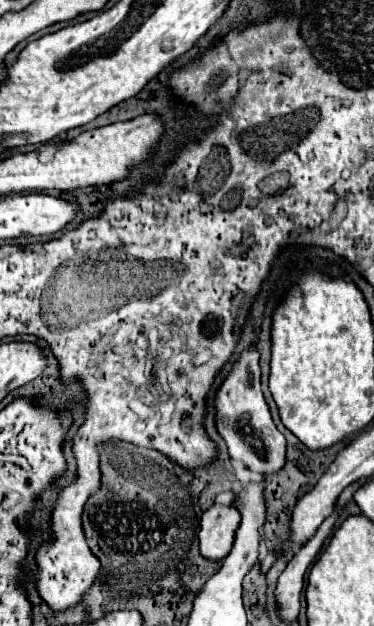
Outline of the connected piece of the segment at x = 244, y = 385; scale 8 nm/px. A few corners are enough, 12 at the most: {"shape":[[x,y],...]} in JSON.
{"shape":[[258,351],[216,393],[230,457],[270,475],[286,463],[260,387]]}

